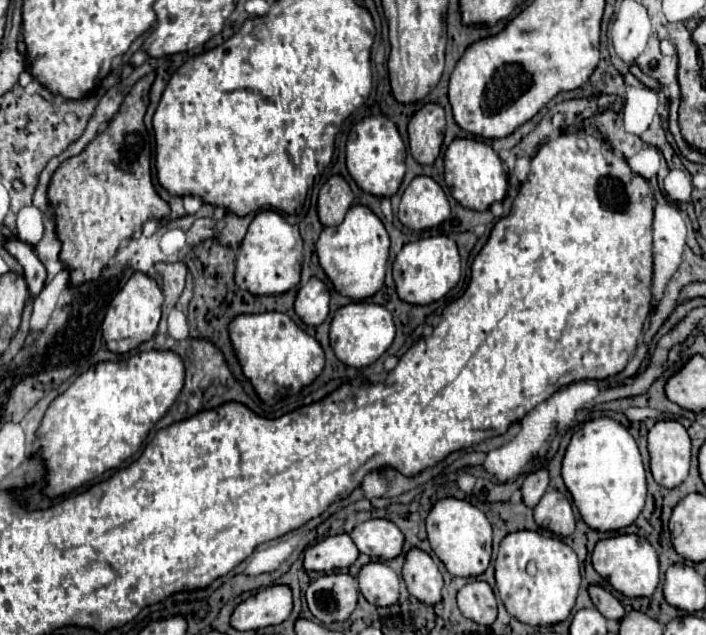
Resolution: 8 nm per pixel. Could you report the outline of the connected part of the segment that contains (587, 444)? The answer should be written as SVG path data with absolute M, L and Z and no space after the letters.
M592 419L574 433L562 461L562 479L584 523L594 531L620 531L642 513L646 501L644 463L634 437L614 419Z

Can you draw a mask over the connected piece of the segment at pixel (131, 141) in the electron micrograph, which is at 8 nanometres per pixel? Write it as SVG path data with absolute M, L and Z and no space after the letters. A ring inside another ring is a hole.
M154 73L142 77L106 131L96 135L80 155L64 161L50 181L48 201L54 209L56 237L62 243L60 261L70 273L70 287L96 281L122 241L130 239L146 221L170 215L168 203L158 197L152 185L150 137L142 121L152 83Z

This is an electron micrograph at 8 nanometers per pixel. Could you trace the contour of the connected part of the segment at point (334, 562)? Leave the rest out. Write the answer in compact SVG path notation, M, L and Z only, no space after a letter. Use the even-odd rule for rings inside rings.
M334 535L322 543L306 549L304 569L308 571L332 571L350 567L358 559L360 551L350 535Z

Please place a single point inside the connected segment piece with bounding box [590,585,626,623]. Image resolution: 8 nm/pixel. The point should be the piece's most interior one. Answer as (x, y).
(606, 603)

